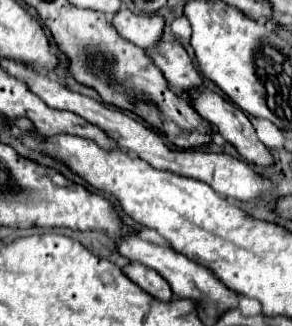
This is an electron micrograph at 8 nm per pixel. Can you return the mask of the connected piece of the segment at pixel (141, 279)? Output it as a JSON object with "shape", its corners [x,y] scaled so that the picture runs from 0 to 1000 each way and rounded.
{"shape":[[[449,807],[449,813],[421,819],[421,831],[428,831],[435,850],[462,856],[462,868],[490,893],[503,893],[510,905],[531,905],[531,917],[558,917],[565,929],[572,929],[572,917],[592,917],[586,880],[572,874],[572,862],[538,831],[510,825],[510,819],[490,819],[476,807]]]}

